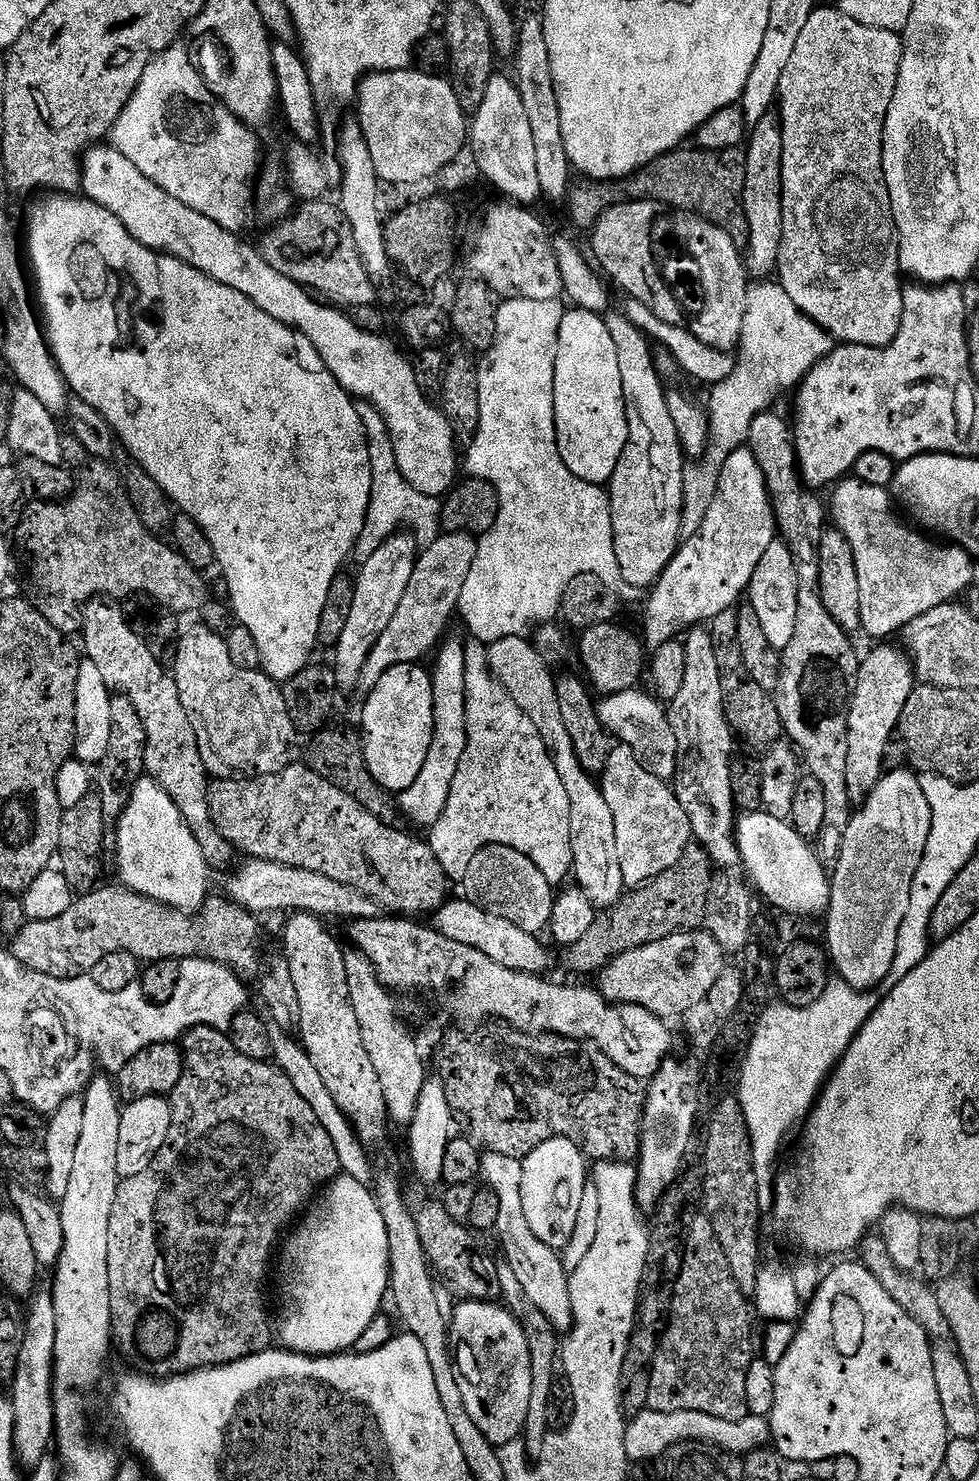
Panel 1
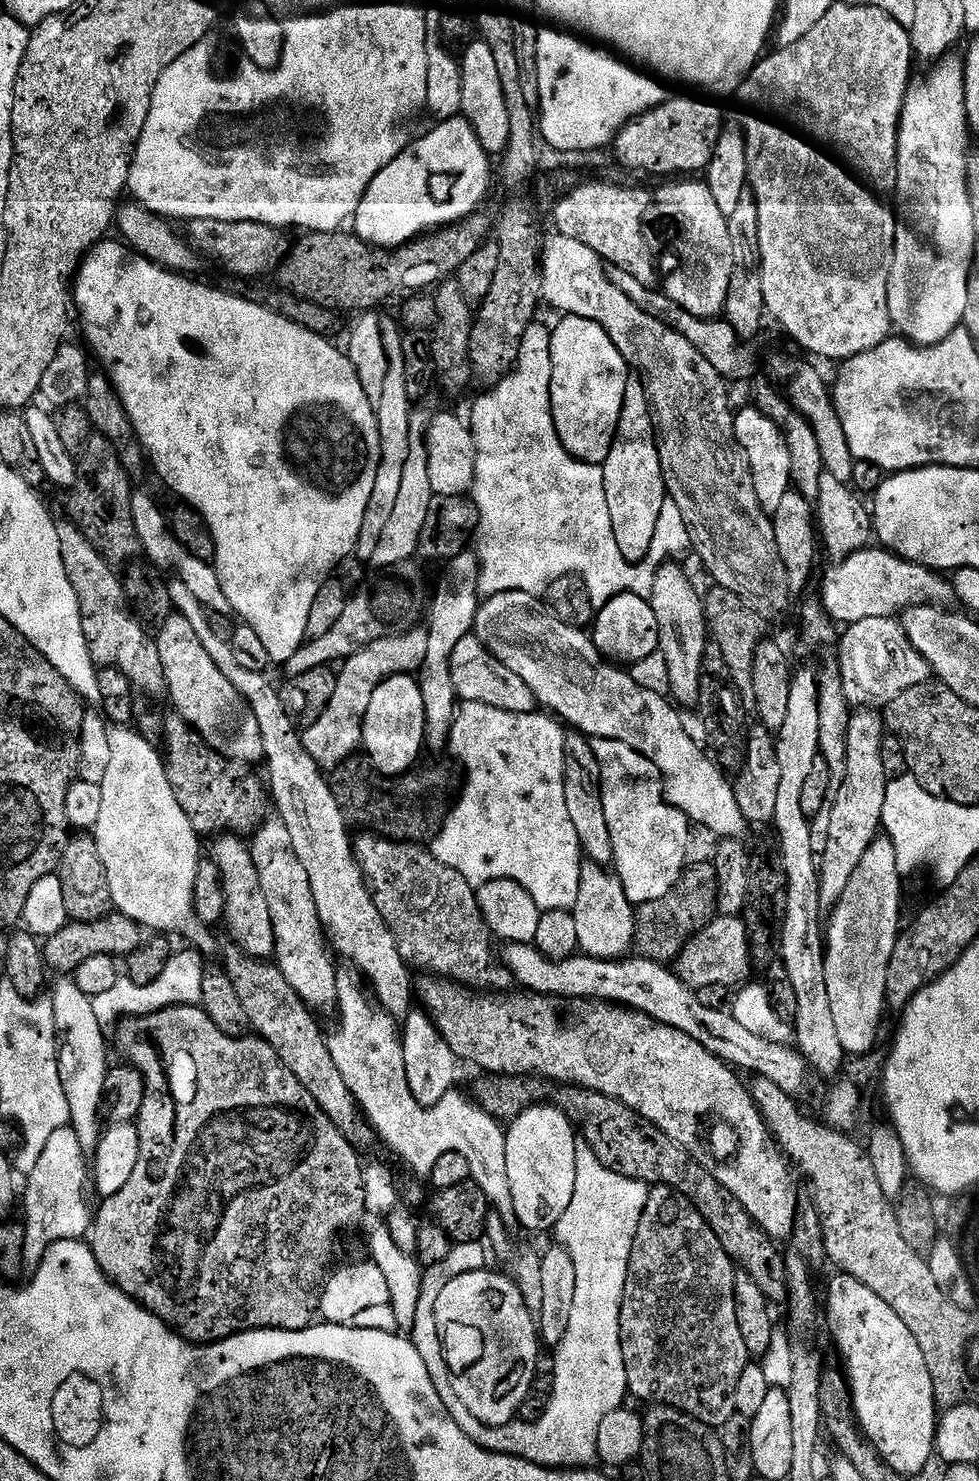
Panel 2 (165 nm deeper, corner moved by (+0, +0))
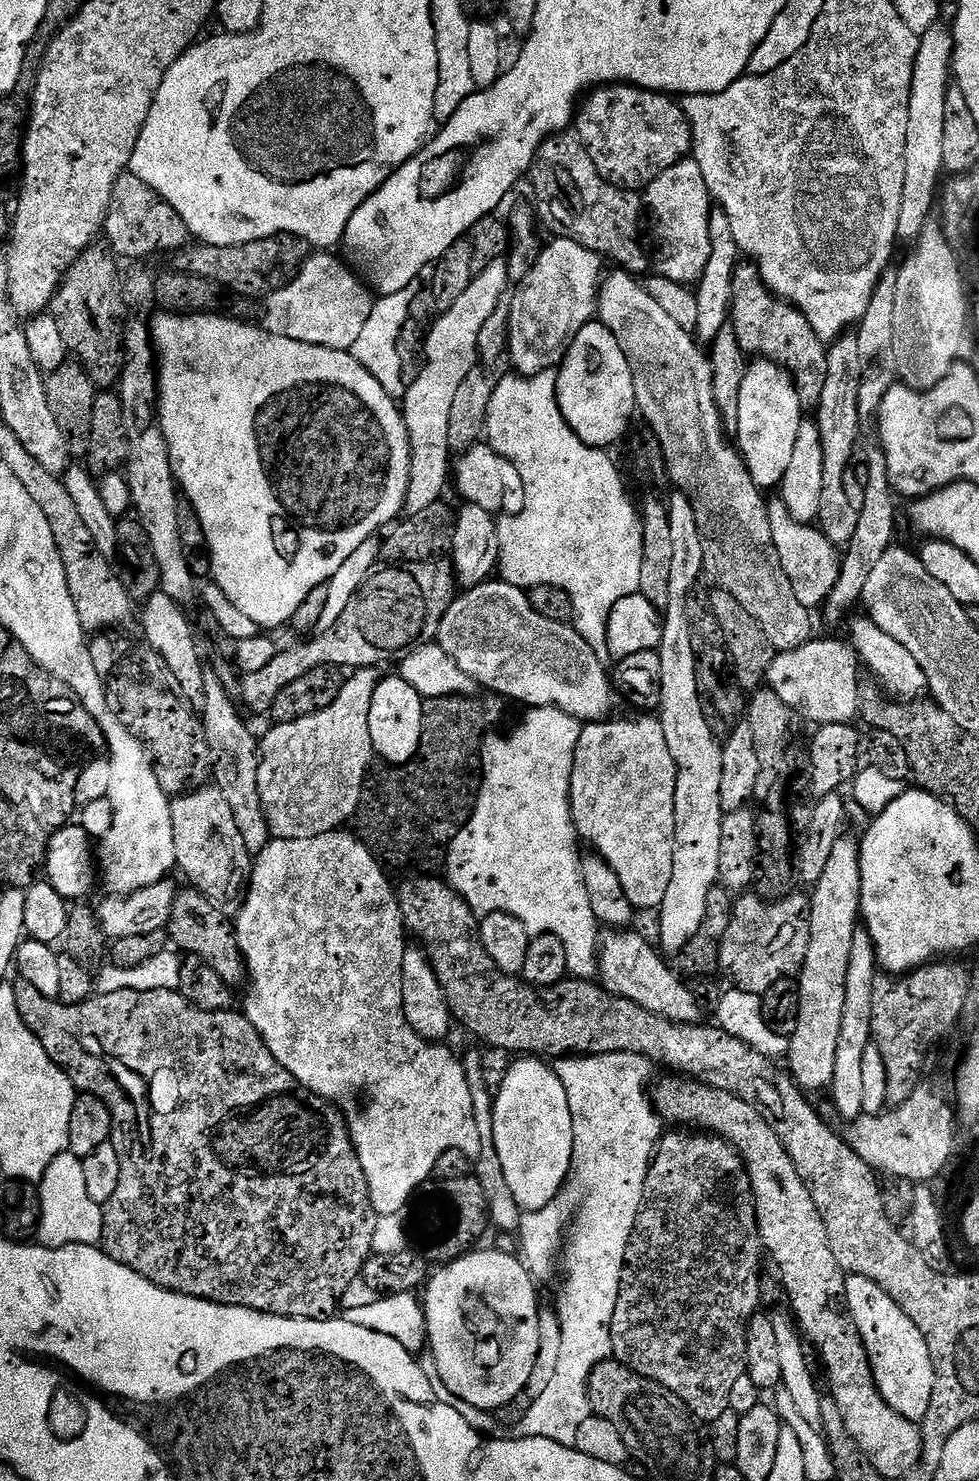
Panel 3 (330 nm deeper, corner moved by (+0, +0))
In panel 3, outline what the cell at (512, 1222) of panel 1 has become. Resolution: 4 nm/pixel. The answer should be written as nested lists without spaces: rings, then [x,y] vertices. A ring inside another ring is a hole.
[[[337,830],[318,834],[314,838],[294,838],[293,840],[269,839],[262,851],[255,853],[252,874],[246,884],[246,891],[240,913],[234,916],[236,941],[240,952],[244,955],[248,997],[244,1000],[242,1014],[258,1030],[258,1034],[266,1042],[270,1054],[278,1058],[278,1062],[303,1088],[308,1088],[316,1096],[329,1102],[341,1102],[348,1121],[348,1132],[352,1135],[352,1144],[356,1148],[358,1158],[362,1162],[362,1170],[366,1174],[366,1182],[370,1190],[370,1202],[374,1206],[377,1217],[398,1215],[409,1207],[410,1201],[417,1191],[429,1183],[435,1170],[435,1162],[446,1150],[462,1150],[471,1158],[480,1154],[480,1138],[478,1122],[474,1114],[474,1102],[470,1098],[470,1086],[466,1082],[464,1065],[461,1057],[455,1056],[443,1043],[424,1040],[406,1022],[406,1014],[402,1006],[402,958],[406,947],[406,929],[400,917],[400,901],[397,889],[388,881],[389,873],[385,865],[357,836],[348,830]],[[360,1095],[368,1096],[368,1108],[360,1108],[356,1099]]]

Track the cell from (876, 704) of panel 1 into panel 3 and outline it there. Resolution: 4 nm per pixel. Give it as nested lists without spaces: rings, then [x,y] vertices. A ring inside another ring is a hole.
[[[841,835],[834,845],[822,878],[811,889],[808,906],[810,946],[806,962],[798,973],[800,1005],[798,1022],[790,1038],[786,1055],[790,1075],[805,1093],[831,1089],[834,1078],[834,1061],[839,1058],[838,1033],[842,1030],[842,1010],[846,1006],[846,970],[850,970],[850,946],[862,917],[862,866],[860,841],[854,835]],[[792,1067],[792,1068],[791,1068]]]

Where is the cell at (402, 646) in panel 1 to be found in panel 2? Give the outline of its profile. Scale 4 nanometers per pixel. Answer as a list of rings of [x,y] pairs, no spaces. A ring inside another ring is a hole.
[[[417,626],[402,636],[387,636],[372,642],[339,665],[330,706],[326,706],[322,718],[318,718],[314,726],[302,732],[304,749],[320,769],[335,770],[345,760],[353,759],[355,752],[352,751],[359,749],[364,739],[364,719],[370,707],[370,698],[374,698],[374,690],[378,690],[381,682],[389,680],[391,676],[419,673],[420,667],[426,662],[426,650],[429,647],[427,627]]]

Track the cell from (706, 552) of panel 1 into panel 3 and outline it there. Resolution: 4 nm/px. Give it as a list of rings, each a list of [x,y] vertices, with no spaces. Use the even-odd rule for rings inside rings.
[[[760,358],[756,362],[748,364],[748,372],[742,382],[742,394],[738,394],[738,426],[734,429],[734,440],[736,436],[735,443],[744,458],[750,478],[754,478],[762,490],[776,490],[782,478],[786,478],[786,470],[792,461],[802,409],[788,372],[766,359]]]

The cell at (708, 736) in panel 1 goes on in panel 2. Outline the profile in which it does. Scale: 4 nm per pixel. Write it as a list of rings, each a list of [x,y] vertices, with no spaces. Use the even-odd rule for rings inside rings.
[[[664,562],[660,564],[658,574],[654,578],[654,590],[650,603],[654,610],[654,618],[658,618],[658,634],[660,635],[660,651],[666,658],[666,666],[670,669],[671,699],[677,705],[699,705],[700,683],[706,671],[704,655],[710,652],[710,633],[708,619],[704,613],[704,596],[692,585],[690,577],[684,573],[680,562]]]

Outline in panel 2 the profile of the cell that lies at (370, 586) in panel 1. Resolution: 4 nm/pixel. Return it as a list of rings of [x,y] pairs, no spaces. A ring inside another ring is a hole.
[[[420,410],[413,411],[410,418],[410,454],[406,457],[400,493],[392,517],[390,517],[382,533],[382,539],[378,542],[378,547],[372,555],[371,567],[391,570],[398,564],[409,563],[417,555],[422,526],[426,526],[426,514],[430,514],[430,502],[434,499],[434,493],[430,486],[430,466],[428,465],[426,443],[429,423],[430,416]]]

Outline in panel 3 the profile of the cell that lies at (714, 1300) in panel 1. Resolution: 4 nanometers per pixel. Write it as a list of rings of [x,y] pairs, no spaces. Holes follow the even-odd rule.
[[[668,1130],[660,1137],[656,1155],[648,1168],[648,1177],[644,1187],[644,1201],[640,1207],[638,1218],[634,1222],[634,1230],[630,1234],[630,1242],[626,1246],[624,1269],[618,1290],[618,1302],[614,1306],[612,1319],[612,1356],[621,1364],[658,1382],[666,1390],[670,1390],[700,1422],[711,1422],[722,1418],[724,1412],[729,1411],[730,1389],[734,1382],[746,1374],[746,1330],[752,1317],[757,1315],[762,1304],[762,1276],[760,1272],[760,1256],[762,1245],[758,1218],[756,1217],[756,1196],[752,1192],[752,1183],[748,1177],[748,1170],[740,1153],[735,1151],[728,1141],[715,1134],[705,1134],[700,1130]]]

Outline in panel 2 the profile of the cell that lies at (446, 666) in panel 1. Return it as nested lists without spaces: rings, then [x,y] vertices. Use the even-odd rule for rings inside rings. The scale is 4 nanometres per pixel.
[[[466,550],[447,561],[440,586],[435,587],[430,600],[430,620],[427,625],[429,649],[426,662],[420,667],[418,683],[424,699],[424,742],[427,751],[440,752],[449,747],[452,739],[452,723],[456,720],[458,697],[454,690],[454,678],[450,678],[450,658],[462,638],[473,635],[476,615],[482,603],[480,595],[480,558],[475,551]]]

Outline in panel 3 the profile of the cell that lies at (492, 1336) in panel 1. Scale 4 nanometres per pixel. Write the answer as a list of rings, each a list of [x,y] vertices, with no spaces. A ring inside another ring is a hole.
[[[473,1250],[433,1271],[423,1289],[422,1307],[428,1327],[427,1347],[437,1362],[446,1390],[462,1402],[470,1402],[470,1406],[495,1410],[506,1406],[506,1402],[528,1387],[534,1358],[538,1358],[538,1318],[542,1301],[536,1297],[536,1284],[527,1272],[529,1269],[517,1257],[495,1250],[480,1251]]]

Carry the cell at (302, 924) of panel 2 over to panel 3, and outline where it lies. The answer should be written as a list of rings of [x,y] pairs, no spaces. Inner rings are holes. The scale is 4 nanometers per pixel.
[[[205,671],[202,727],[206,742],[212,745],[214,784],[226,796],[227,802],[230,802],[230,807],[234,810],[234,823],[238,825],[238,830],[242,830],[242,838],[246,842],[248,851],[255,854],[262,851],[270,839],[268,819],[264,817],[264,808],[260,804],[258,794],[260,745],[258,736],[244,725],[237,701],[235,699],[232,701],[228,696],[231,696],[229,689],[225,688],[224,683],[216,677],[215,671]]]

